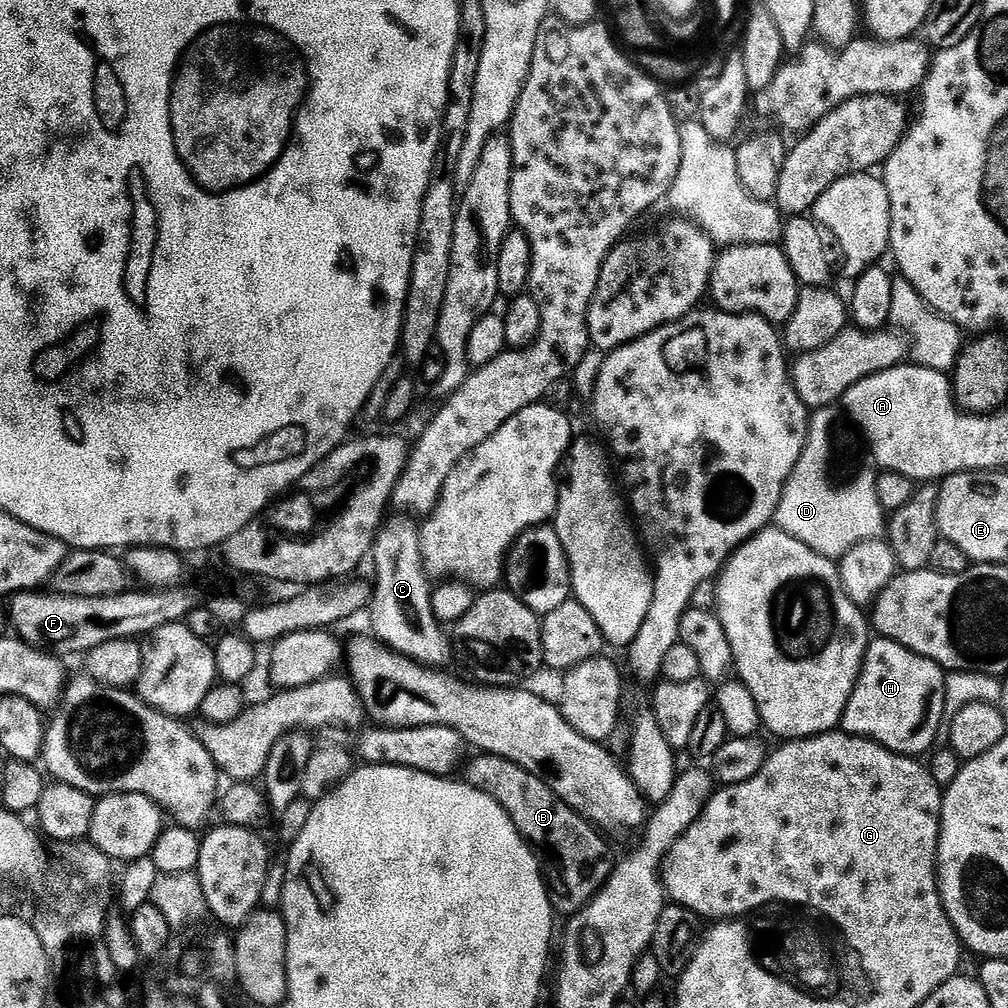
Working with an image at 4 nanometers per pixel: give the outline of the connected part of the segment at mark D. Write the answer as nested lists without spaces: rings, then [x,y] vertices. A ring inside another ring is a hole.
[[[824,410],[811,413],[808,425],[808,441],[799,462],[794,466],[784,487],[782,498],[776,507],[775,527],[798,538],[810,550],[839,561],[860,542],[877,539],[885,531],[886,513],[878,502],[875,483],[868,478],[853,479],[846,490],[832,492],[824,484],[824,428],[832,428],[834,420]]]

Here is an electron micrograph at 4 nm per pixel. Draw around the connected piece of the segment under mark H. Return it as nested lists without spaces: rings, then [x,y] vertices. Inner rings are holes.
[[[873,639],[844,711],[843,731],[881,744],[897,756],[923,757],[923,752],[935,745],[938,726],[945,720],[945,675],[930,658],[922,658],[893,640]]]

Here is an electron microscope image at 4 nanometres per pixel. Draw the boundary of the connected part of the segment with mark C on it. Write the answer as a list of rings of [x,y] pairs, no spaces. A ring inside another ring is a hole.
[[[396,519],[400,520],[393,524],[385,523],[376,533],[376,541],[372,543],[370,565],[376,571],[376,589],[372,596],[370,592],[370,603],[366,608],[368,620],[372,623],[370,632],[397,656],[405,656],[416,664],[440,670],[448,660],[450,636],[443,632],[445,629],[431,606],[434,584],[424,568],[420,529],[407,519]]]

